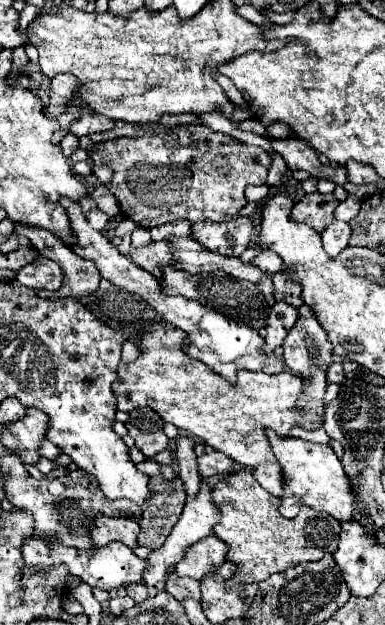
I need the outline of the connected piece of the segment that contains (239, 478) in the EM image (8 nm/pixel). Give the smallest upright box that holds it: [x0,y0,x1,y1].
[212,468,340,584]

